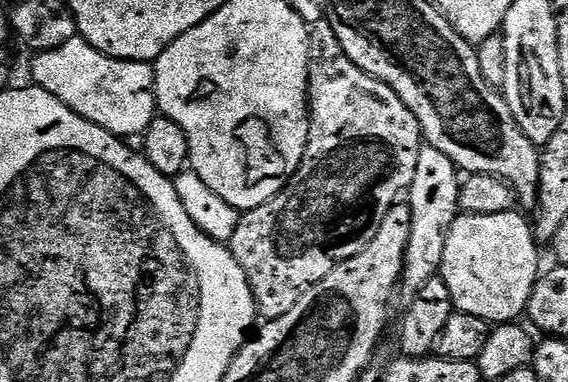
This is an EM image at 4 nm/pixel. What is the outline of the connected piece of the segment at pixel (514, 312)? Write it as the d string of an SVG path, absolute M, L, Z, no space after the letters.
M514 209L494 215L458 214L457 220L451 225L451 233L447 233L447 249L443 249L439 272L447 289L451 289L453 305L457 311L471 313L471 317L479 317L490 325L520 320L528 312L529 298L542 274L543 266L530 220L525 220L520 213L520 210Z

